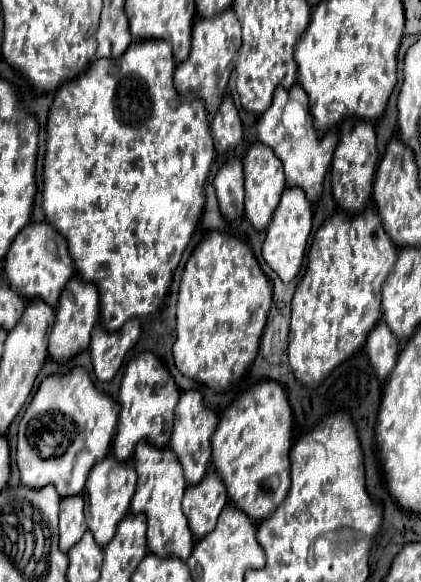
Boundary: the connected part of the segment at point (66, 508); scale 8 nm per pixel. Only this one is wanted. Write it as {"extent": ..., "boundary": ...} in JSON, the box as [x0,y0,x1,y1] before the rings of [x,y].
{"extent":[58,495,88,553],"boundary":[[[82,495],[64,497],[60,501],[60,525],[58,527],[60,527],[60,551],[68,553],[70,547],[74,547],[88,529],[84,521]]]}

